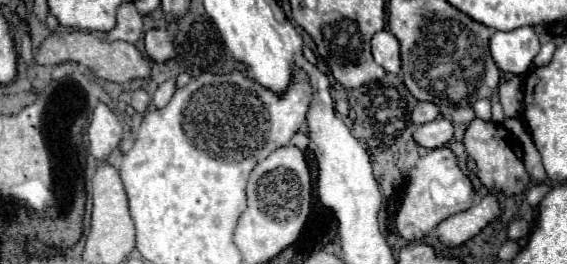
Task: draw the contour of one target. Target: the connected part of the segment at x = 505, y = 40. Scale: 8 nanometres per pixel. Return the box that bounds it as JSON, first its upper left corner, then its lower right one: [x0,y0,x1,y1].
[491,27,539,75]

